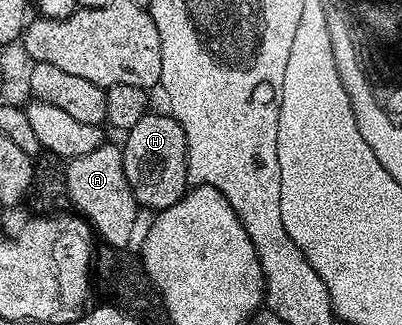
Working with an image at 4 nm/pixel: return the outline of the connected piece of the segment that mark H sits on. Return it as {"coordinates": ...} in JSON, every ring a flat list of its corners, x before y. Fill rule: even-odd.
{"coordinates":[[148,113,132,125,132,129,125,132,120,146,122,156,124,157,124,177,128,177,128,185,132,185,132,193,136,197,139,208,150,210,150,213,157,213,176,205,180,197,186,194,188,184,186,174,188,173,188,161,186,160,186,134,184,129,179,125,177,119,169,113,163,115,154,115]]}

